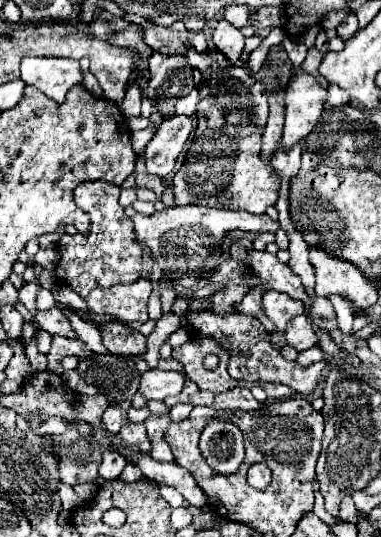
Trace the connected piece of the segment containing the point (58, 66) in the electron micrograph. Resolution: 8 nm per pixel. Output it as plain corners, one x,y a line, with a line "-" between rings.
26,56
20,64
22,80
42,90
48,98
62,104
68,90
84,84
78,60
72,58
34,58

